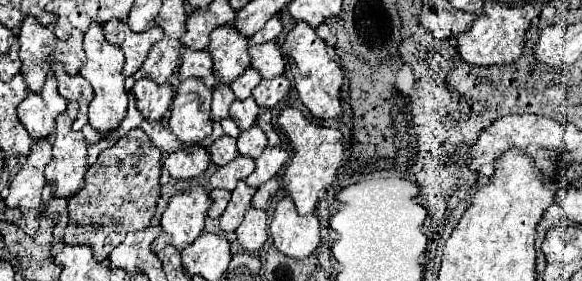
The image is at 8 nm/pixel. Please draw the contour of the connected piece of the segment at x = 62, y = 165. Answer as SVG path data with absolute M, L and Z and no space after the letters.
M71 101L55 121L53 135L53 159L45 169L45 177L55 185L55 197L71 197L83 187L85 171L87 171L87 143L83 133L71 129L79 113L79 105Z

